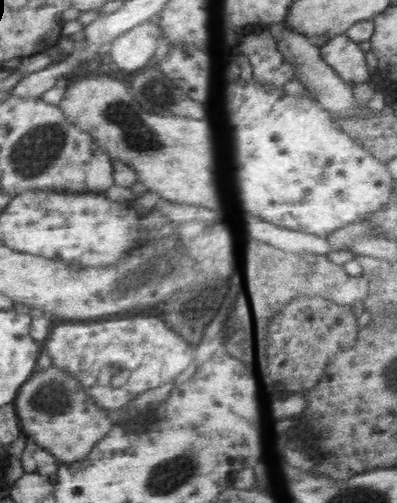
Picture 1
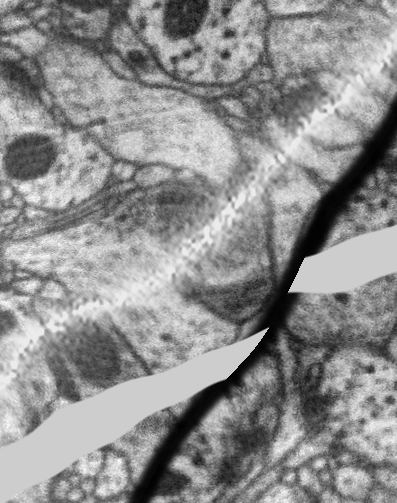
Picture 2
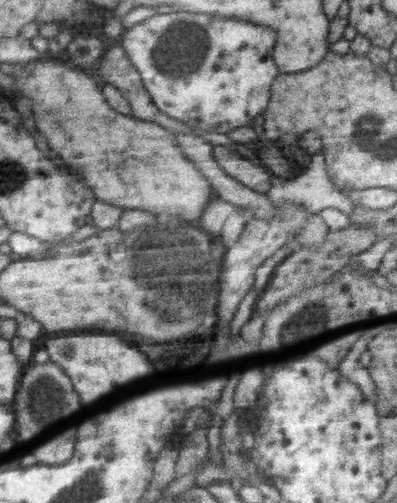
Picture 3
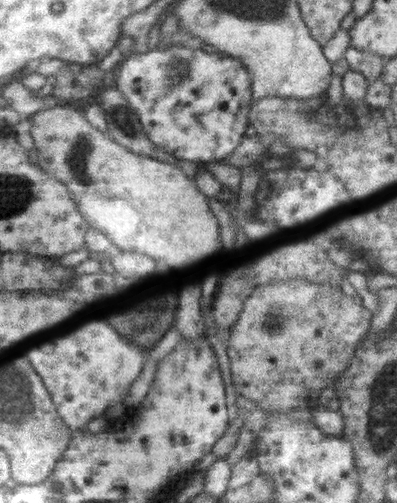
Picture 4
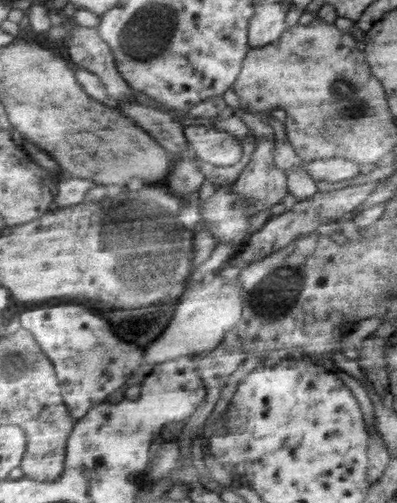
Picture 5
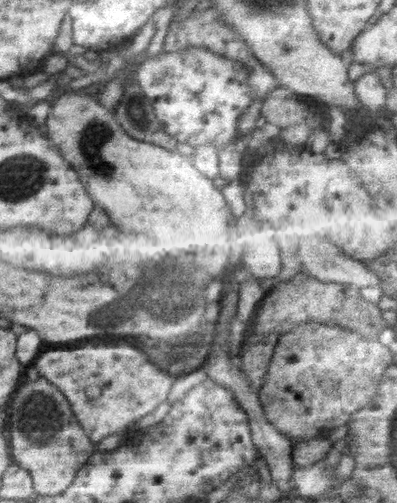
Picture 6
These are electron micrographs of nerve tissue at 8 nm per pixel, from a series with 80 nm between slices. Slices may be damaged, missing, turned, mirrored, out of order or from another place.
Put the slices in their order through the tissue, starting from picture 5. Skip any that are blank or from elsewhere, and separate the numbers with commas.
5, 3, 2, 4, 6, 1

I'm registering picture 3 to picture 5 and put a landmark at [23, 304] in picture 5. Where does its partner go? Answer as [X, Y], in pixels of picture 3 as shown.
[52, 330]

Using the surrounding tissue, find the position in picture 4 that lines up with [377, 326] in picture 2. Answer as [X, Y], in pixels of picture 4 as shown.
[310, 382]

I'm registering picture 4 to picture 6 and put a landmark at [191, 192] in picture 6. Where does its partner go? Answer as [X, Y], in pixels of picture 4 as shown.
[189, 210]

